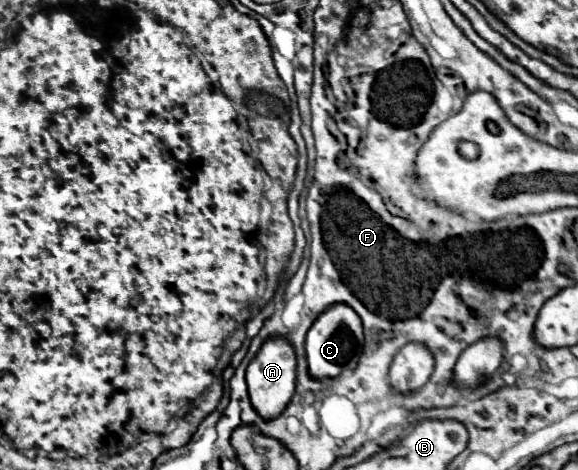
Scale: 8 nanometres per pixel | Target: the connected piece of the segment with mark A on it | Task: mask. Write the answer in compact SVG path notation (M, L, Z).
M273 337L263 343L251 365L247 367L247 387L249 387L249 399L253 409L259 413L261 419L271 421L279 417L285 407L289 405L293 393L295 393L295 351L291 349L289 341L283 337Z

